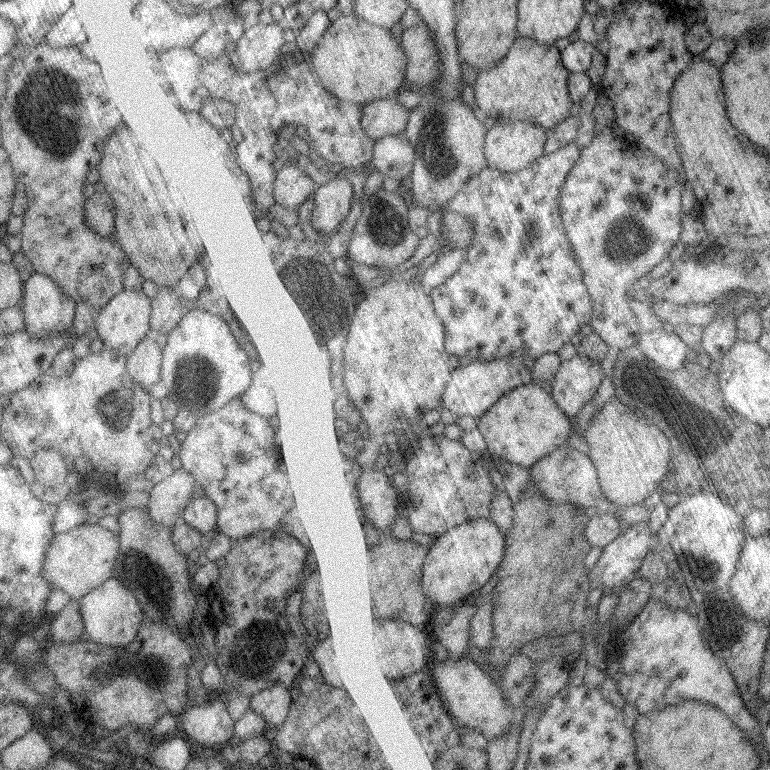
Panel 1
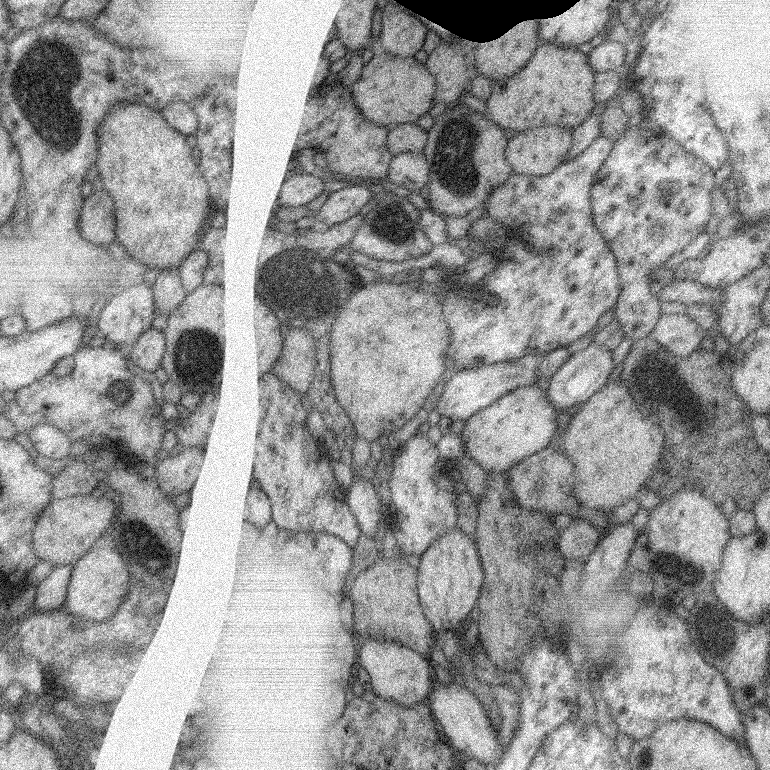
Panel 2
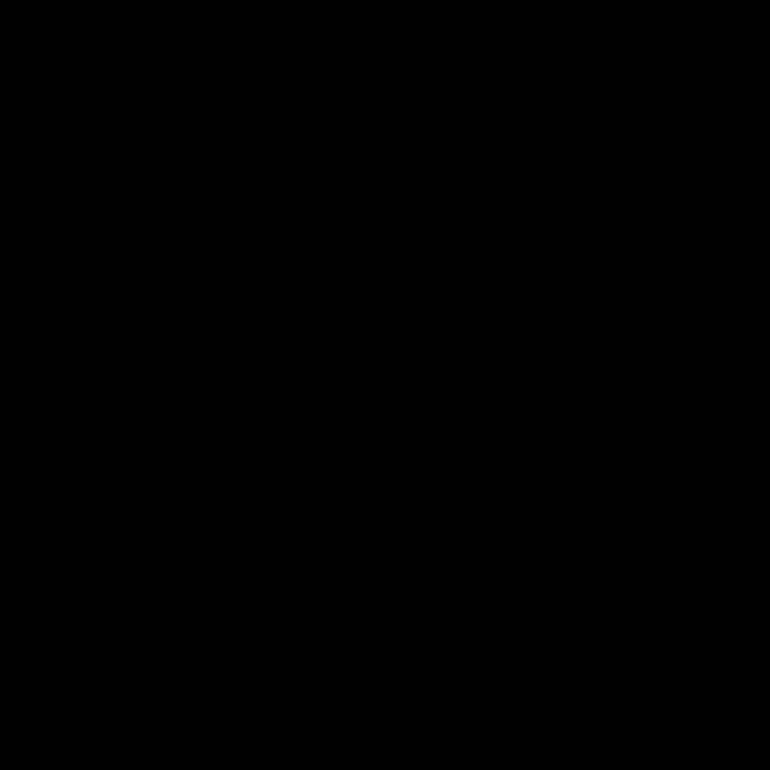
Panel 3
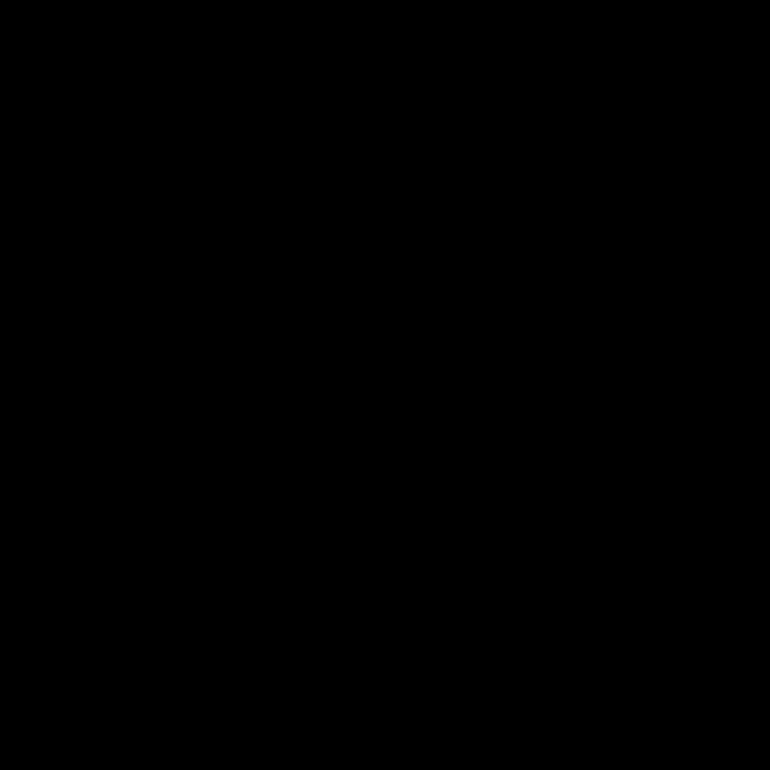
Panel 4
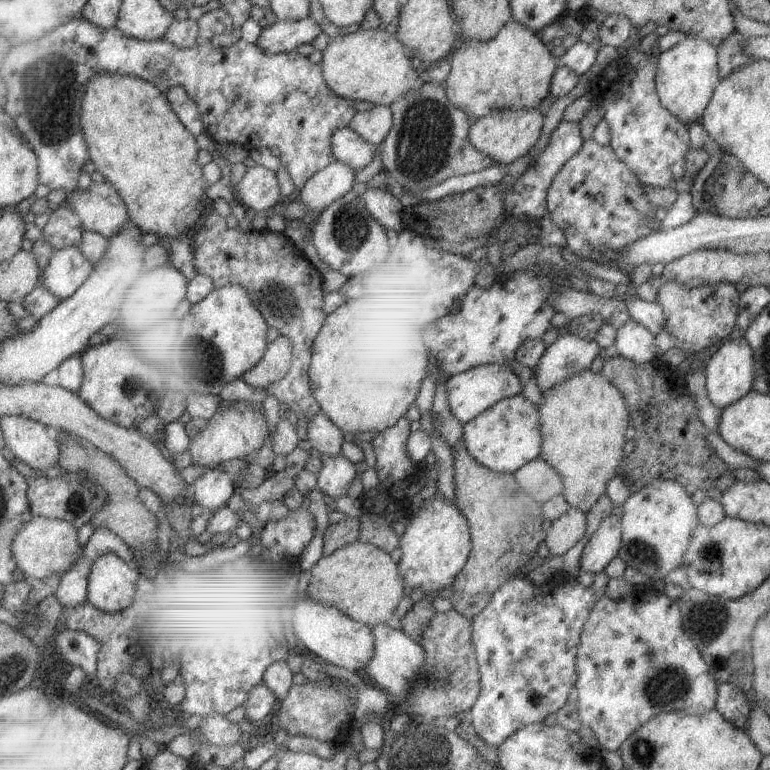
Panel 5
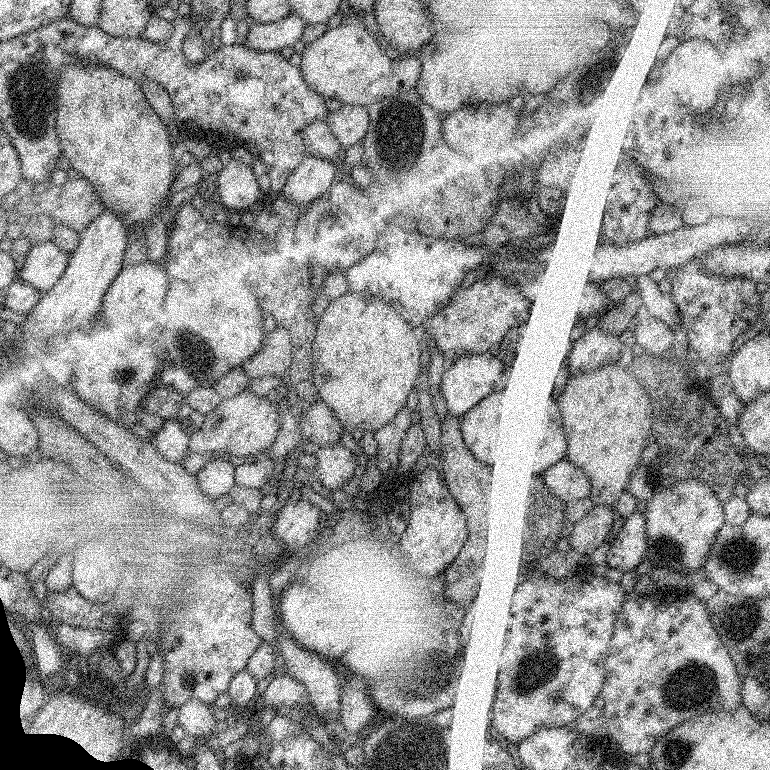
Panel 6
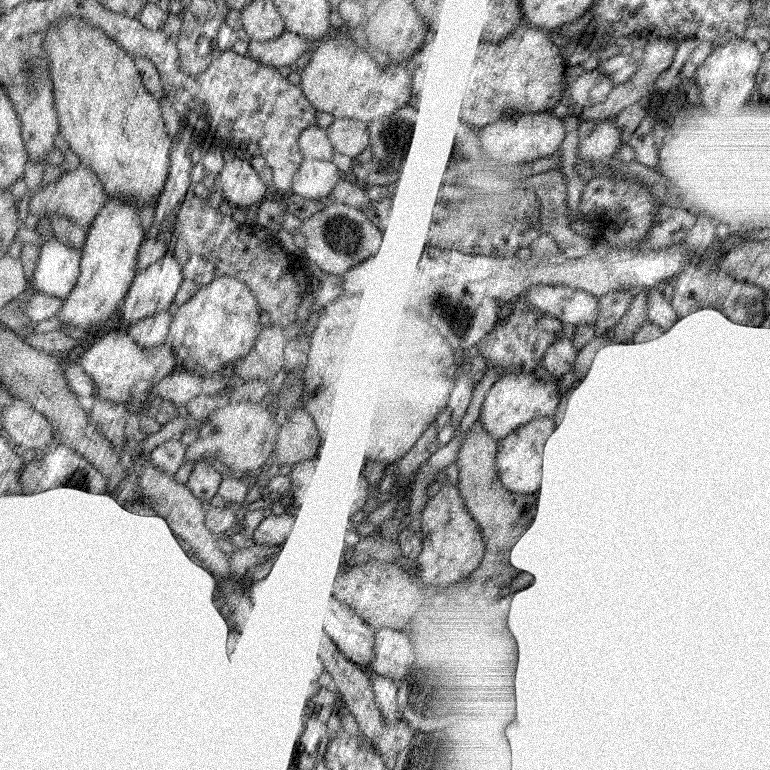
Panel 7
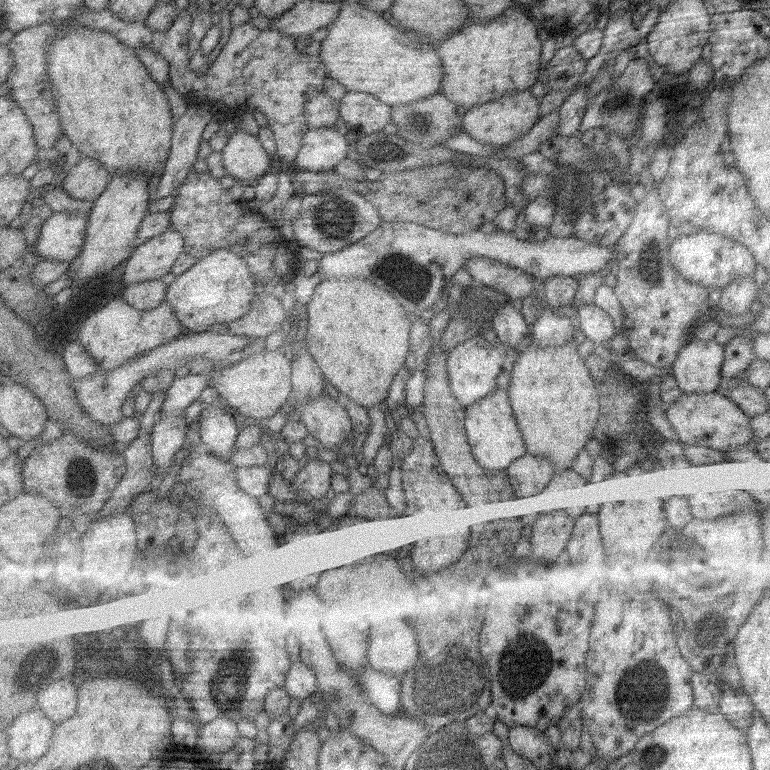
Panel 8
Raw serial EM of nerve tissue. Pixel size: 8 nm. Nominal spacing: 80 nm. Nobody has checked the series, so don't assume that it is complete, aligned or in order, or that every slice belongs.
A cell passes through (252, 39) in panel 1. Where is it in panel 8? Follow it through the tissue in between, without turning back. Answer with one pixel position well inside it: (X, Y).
(310, 14)

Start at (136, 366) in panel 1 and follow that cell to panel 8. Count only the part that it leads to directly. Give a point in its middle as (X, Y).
(151, 294)

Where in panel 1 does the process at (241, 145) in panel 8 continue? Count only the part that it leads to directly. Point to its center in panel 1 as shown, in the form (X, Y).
(294, 186)

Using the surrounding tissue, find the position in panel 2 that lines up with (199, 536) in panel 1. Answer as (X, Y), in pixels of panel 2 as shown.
(258, 535)

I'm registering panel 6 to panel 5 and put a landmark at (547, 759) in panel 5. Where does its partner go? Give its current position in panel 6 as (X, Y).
(570, 760)

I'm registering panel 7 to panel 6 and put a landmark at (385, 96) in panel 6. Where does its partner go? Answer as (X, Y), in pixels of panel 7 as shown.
(379, 110)

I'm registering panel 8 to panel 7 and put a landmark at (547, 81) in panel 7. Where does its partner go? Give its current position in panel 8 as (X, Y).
(529, 65)

